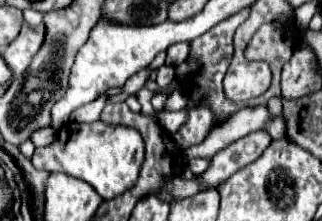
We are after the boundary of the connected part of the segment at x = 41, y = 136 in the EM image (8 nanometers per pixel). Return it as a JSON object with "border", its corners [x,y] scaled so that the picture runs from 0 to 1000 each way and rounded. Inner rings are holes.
{"border":[[[118,579],[118,588],[93,615],[93,633],[99,633],[106,661],[143,661],[143,652],[161,643],[168,624],[174,624],[174,597],[161,597],[161,579]]]}

